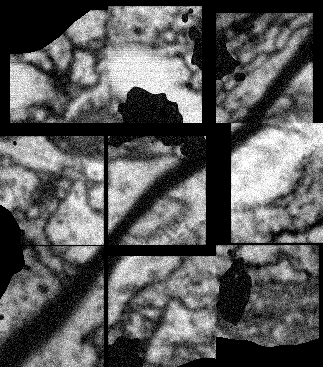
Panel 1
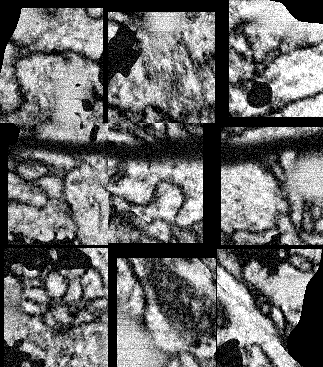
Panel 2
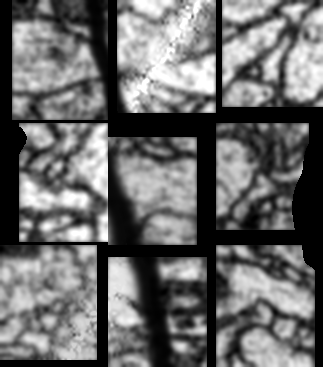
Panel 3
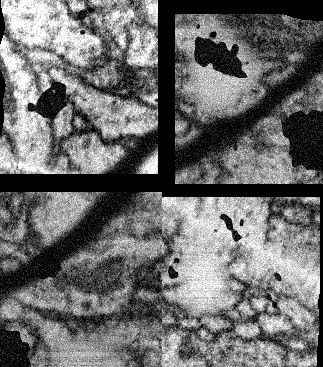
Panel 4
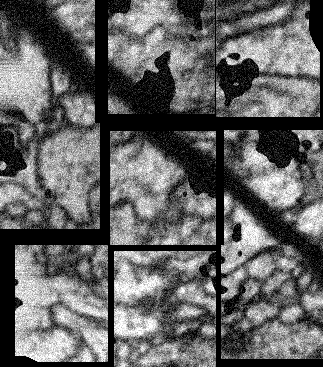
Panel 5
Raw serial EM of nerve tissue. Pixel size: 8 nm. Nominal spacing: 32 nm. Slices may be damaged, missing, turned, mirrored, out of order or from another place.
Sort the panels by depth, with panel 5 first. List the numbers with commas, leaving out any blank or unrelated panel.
5, 4, 3, 2, 1

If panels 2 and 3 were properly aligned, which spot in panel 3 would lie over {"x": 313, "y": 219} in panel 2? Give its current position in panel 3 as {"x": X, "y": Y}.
{"x": 284, "y": 160}

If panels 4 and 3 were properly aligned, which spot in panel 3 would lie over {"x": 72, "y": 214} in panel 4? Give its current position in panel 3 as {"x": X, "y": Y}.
{"x": 227, "y": 156}

